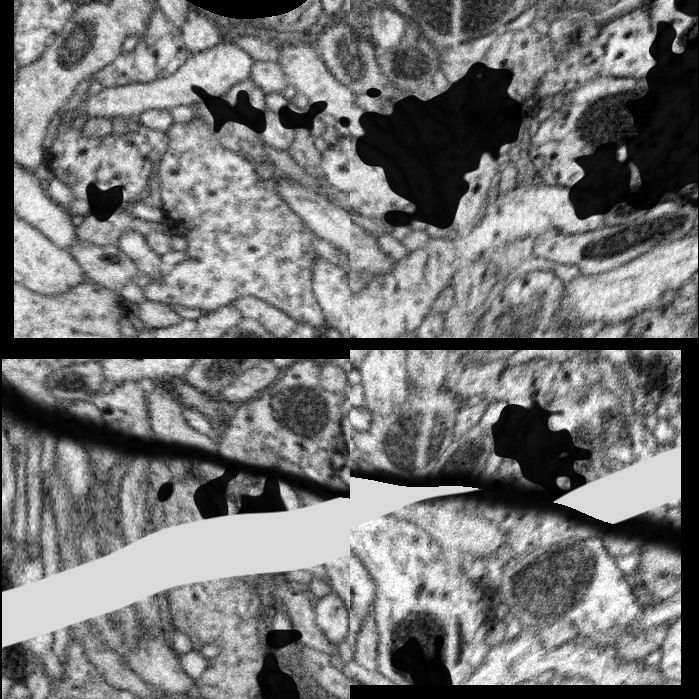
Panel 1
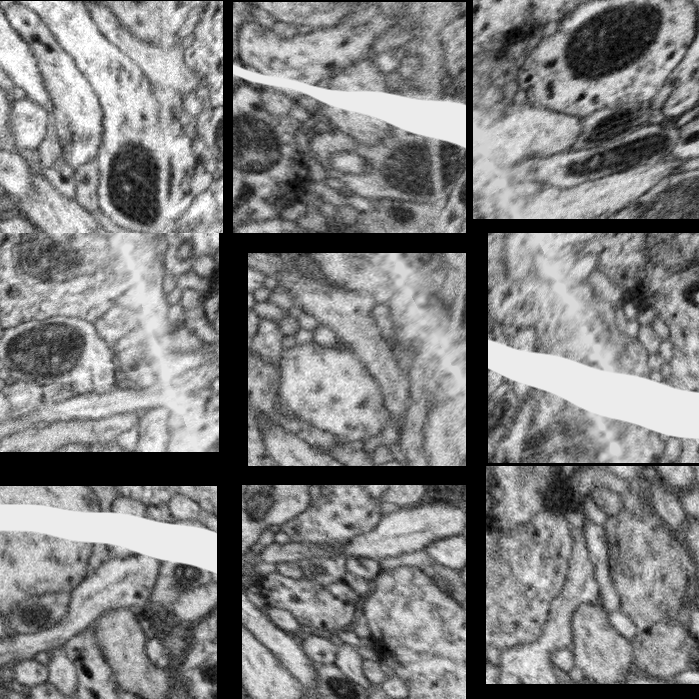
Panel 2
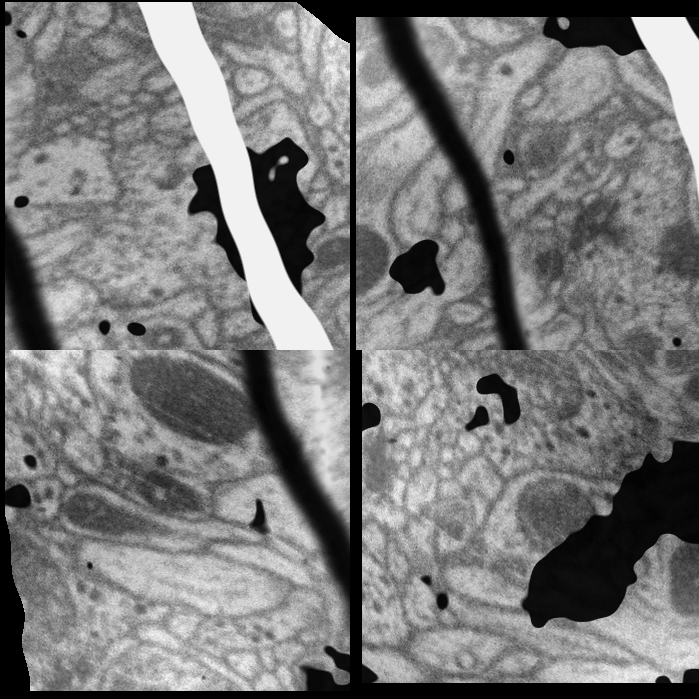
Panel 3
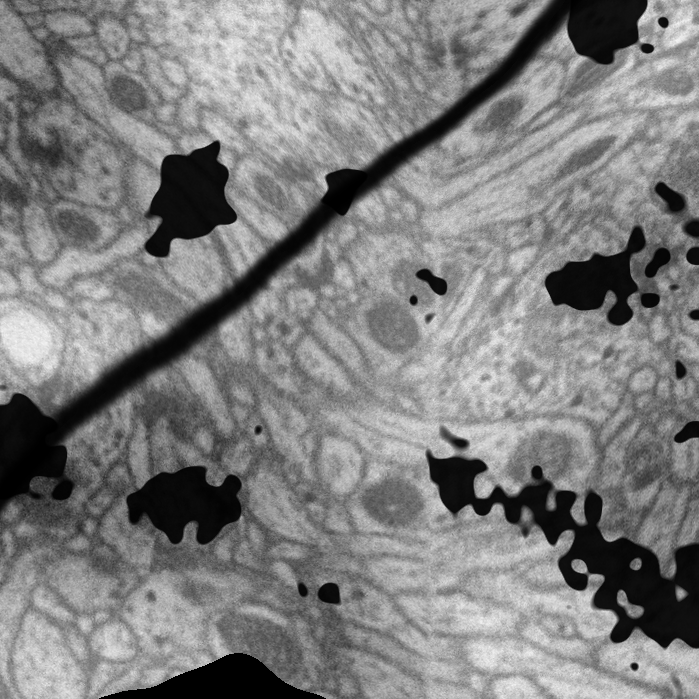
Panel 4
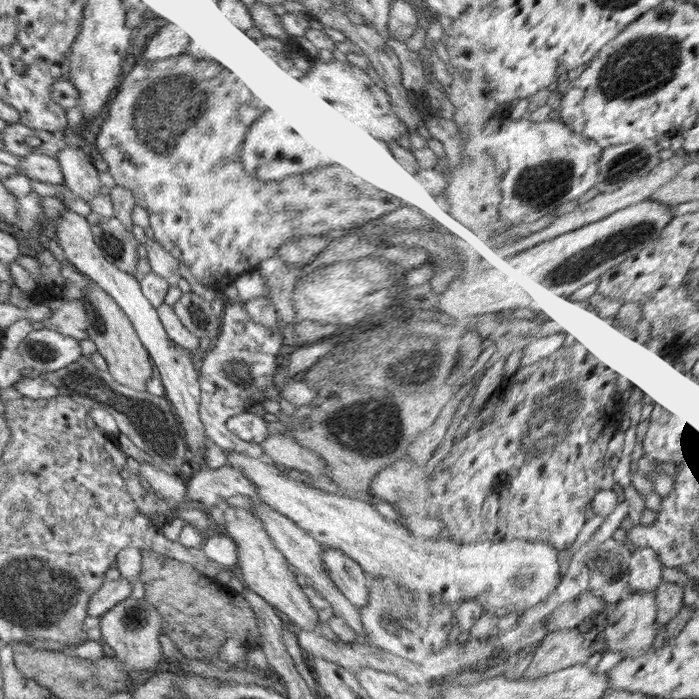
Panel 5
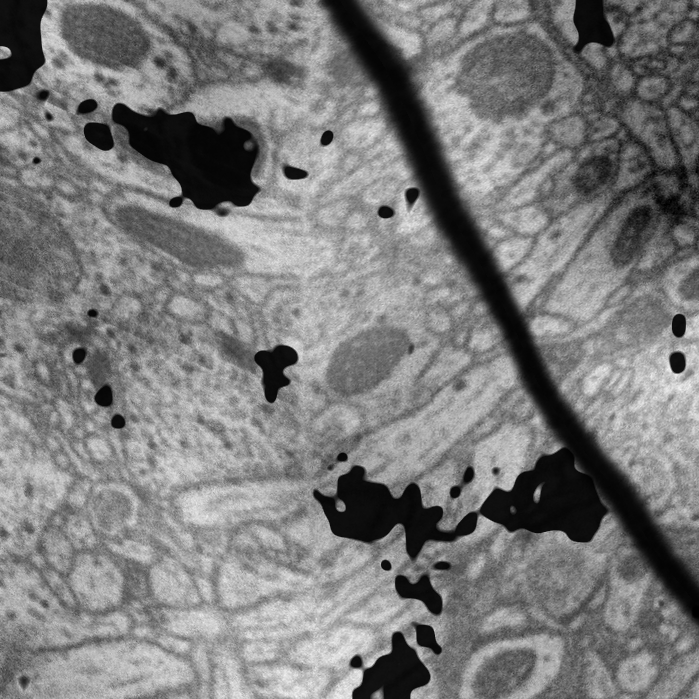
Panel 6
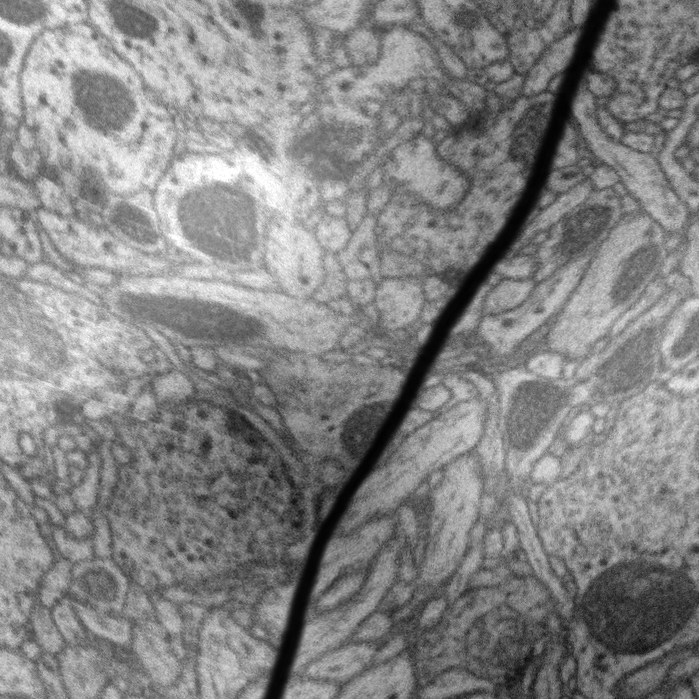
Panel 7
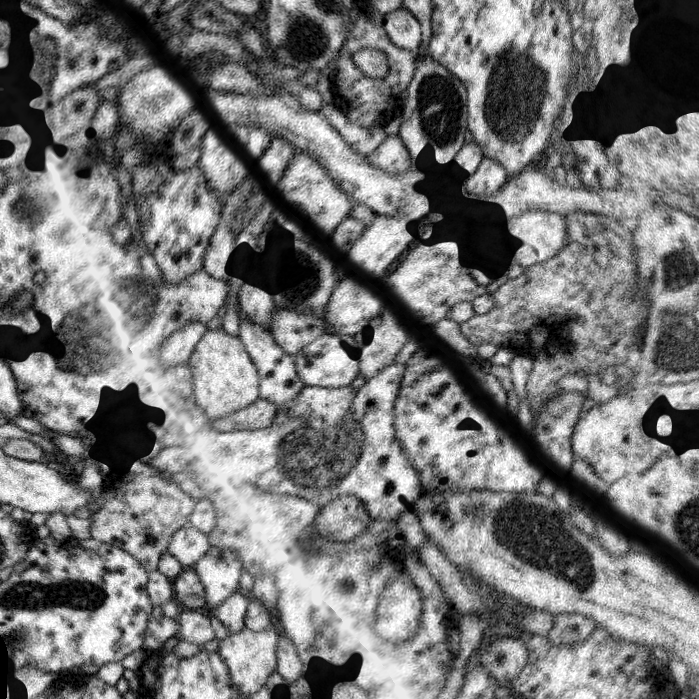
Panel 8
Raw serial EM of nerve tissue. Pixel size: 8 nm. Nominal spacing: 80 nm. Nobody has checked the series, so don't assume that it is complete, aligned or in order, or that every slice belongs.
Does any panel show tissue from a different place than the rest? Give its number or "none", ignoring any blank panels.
8

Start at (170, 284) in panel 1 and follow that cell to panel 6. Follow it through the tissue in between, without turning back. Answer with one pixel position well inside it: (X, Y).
(487, 99)

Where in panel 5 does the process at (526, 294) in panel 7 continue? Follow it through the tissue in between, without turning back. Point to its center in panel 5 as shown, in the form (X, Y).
(174, 329)

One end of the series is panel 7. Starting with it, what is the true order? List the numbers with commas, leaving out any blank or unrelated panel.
7, 6, 5, 4, 3, 2, 1

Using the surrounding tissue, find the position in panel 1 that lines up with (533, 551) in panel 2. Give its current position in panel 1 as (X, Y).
(86, 531)

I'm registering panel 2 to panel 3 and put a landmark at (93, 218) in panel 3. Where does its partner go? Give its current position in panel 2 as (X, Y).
(280, 442)

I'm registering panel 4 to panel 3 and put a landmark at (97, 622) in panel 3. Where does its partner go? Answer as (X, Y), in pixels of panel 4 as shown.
(636, 185)

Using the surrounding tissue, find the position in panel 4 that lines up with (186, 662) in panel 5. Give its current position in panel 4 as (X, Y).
(173, 576)

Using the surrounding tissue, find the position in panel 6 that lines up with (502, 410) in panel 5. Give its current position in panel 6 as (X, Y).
(224, 366)

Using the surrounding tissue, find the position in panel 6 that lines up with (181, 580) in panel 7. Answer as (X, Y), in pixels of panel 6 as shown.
(193, 501)

